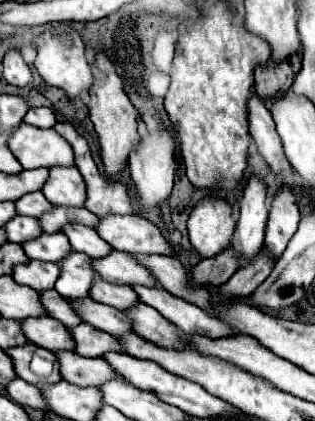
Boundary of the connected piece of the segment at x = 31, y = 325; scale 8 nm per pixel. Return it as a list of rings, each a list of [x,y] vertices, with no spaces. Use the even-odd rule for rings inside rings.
[[[28,317],[18,321],[24,337],[48,351],[72,349],[72,337],[62,323],[56,323],[52,317]]]

